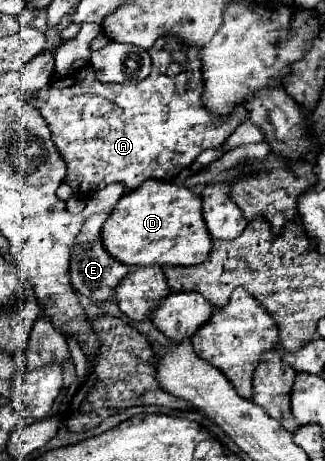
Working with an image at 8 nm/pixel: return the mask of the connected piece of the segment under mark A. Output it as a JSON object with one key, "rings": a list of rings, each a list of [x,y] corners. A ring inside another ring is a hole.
{"rings":[[[166,35],[160,37],[154,49],[148,53],[152,57],[152,73],[148,75],[148,79],[142,79],[136,85],[110,83],[108,87],[106,83],[100,83],[96,77],[92,77],[94,71],[90,65],[84,65],[82,69],[70,71],[66,77],[56,79],[54,83],[46,85],[36,95],[32,95],[32,105],[40,111],[40,115],[48,123],[52,131],[52,141],[56,143],[58,151],[64,155],[64,161],[68,165],[68,175],[64,183],[68,183],[76,195],[94,193],[96,189],[102,189],[114,181],[122,183],[128,189],[134,189],[140,187],[146,179],[170,179],[174,177],[172,173],[176,169],[192,165],[202,151],[224,145],[226,139],[234,133],[234,129],[248,119],[250,113],[244,107],[238,107],[228,115],[214,115],[204,107],[202,103],[204,79],[198,47],[184,45],[178,37]],[[172,61],[178,61],[182,65],[182,73],[176,77],[166,75],[166,67]],[[110,115],[118,115],[122,121],[120,119],[116,121]]]}

